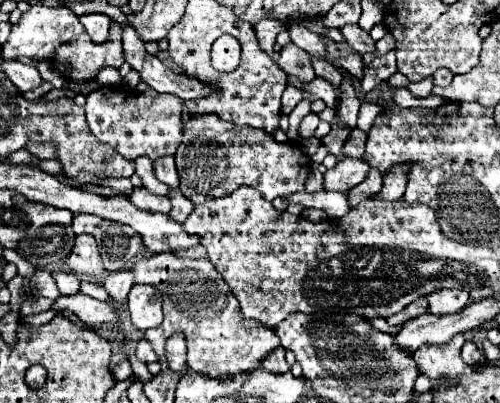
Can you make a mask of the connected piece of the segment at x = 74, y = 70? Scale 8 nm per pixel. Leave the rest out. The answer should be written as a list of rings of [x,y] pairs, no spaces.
[[[111,21],[109,37],[103,45],[85,43],[85,35],[77,35],[69,43],[63,43],[61,47],[55,49],[55,53],[51,55],[51,65],[69,83],[91,81],[105,67],[119,69],[125,63],[123,49],[121,49],[121,41],[123,41],[121,33],[123,33],[123,25]]]

